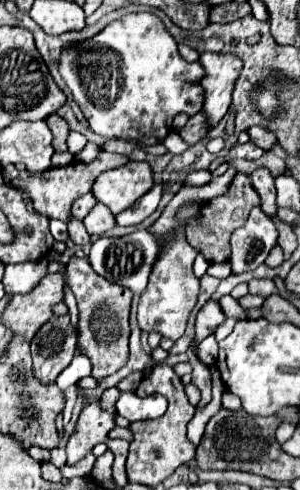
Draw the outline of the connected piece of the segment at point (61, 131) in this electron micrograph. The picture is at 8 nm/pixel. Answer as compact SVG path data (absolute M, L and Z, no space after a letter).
M53 113L53 115L49 115L49 117L45 119L45 123L49 125L49 129L51 129L51 133L53 133L53 149L55 149L57 153L65 153L65 151L67 151L65 139L67 139L67 133L69 133L67 121L65 121L63 117L59 117L57 113Z

